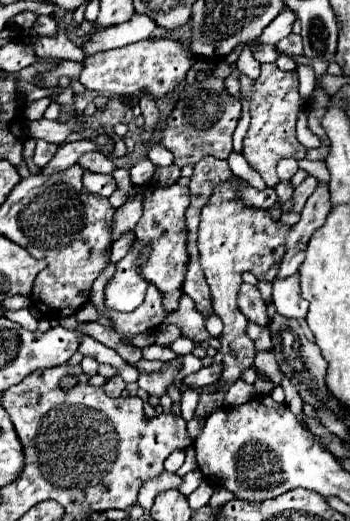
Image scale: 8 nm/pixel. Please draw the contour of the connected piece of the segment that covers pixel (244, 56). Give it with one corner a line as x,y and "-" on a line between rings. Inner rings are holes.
245,48
238,58
238,74
255,80
260,74
260,63
255,60
251,48

